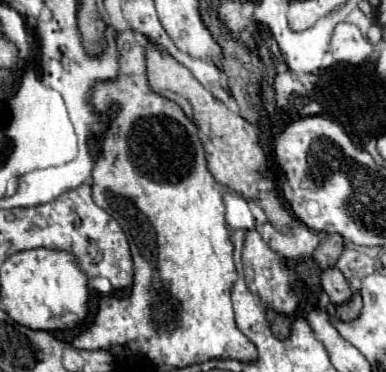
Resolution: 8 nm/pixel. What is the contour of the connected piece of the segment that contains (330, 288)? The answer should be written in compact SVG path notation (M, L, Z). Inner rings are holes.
M331 267L331 269L321 273L321 287L329 295L331 303L335 303L335 305L343 305L343 303L347 303L353 297L349 281L335 267Z

